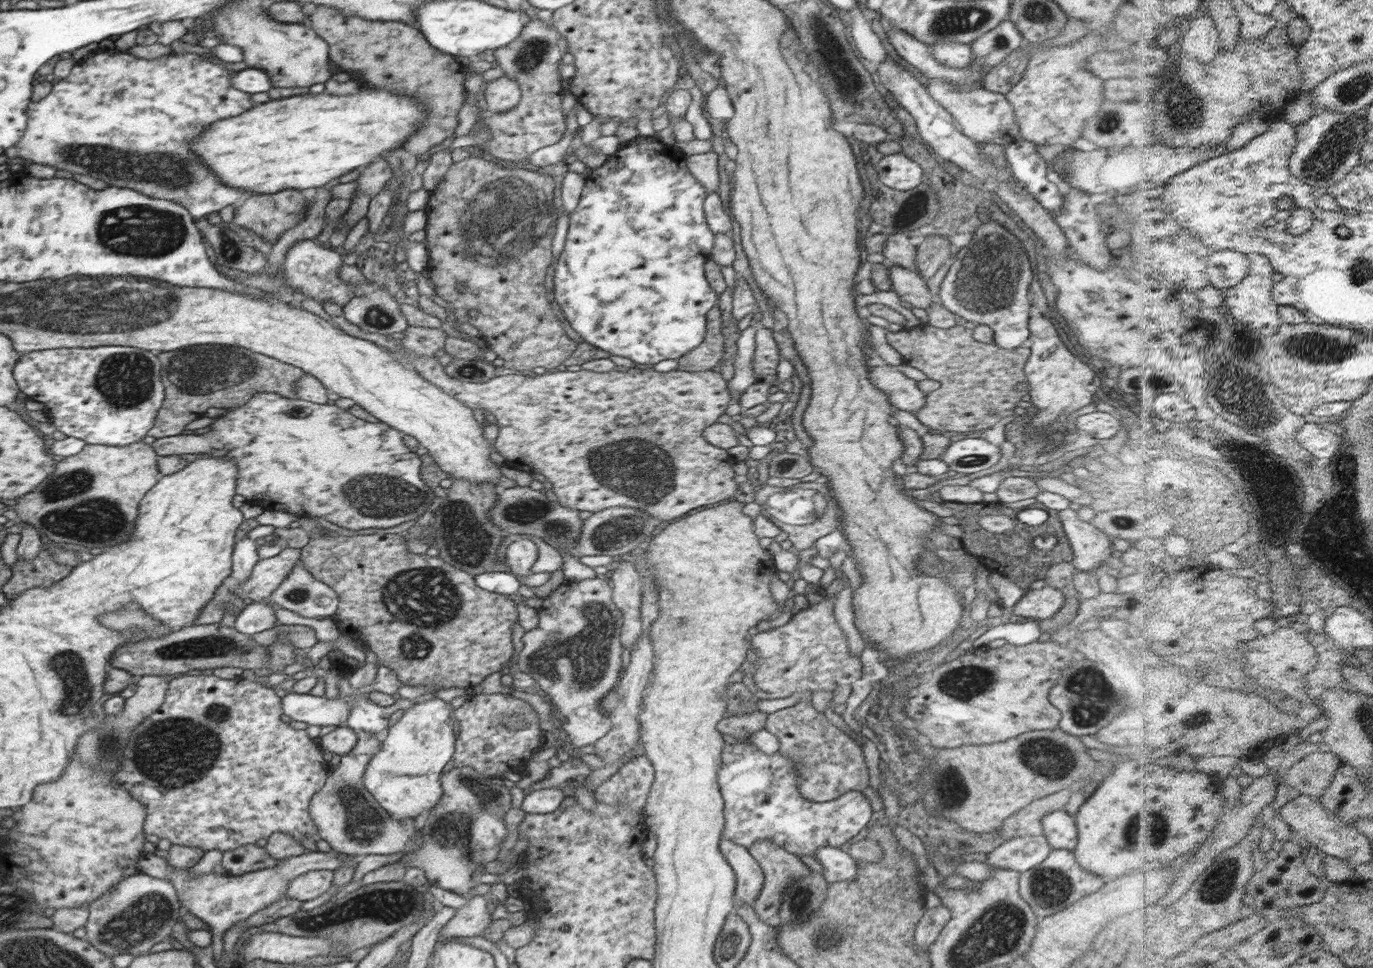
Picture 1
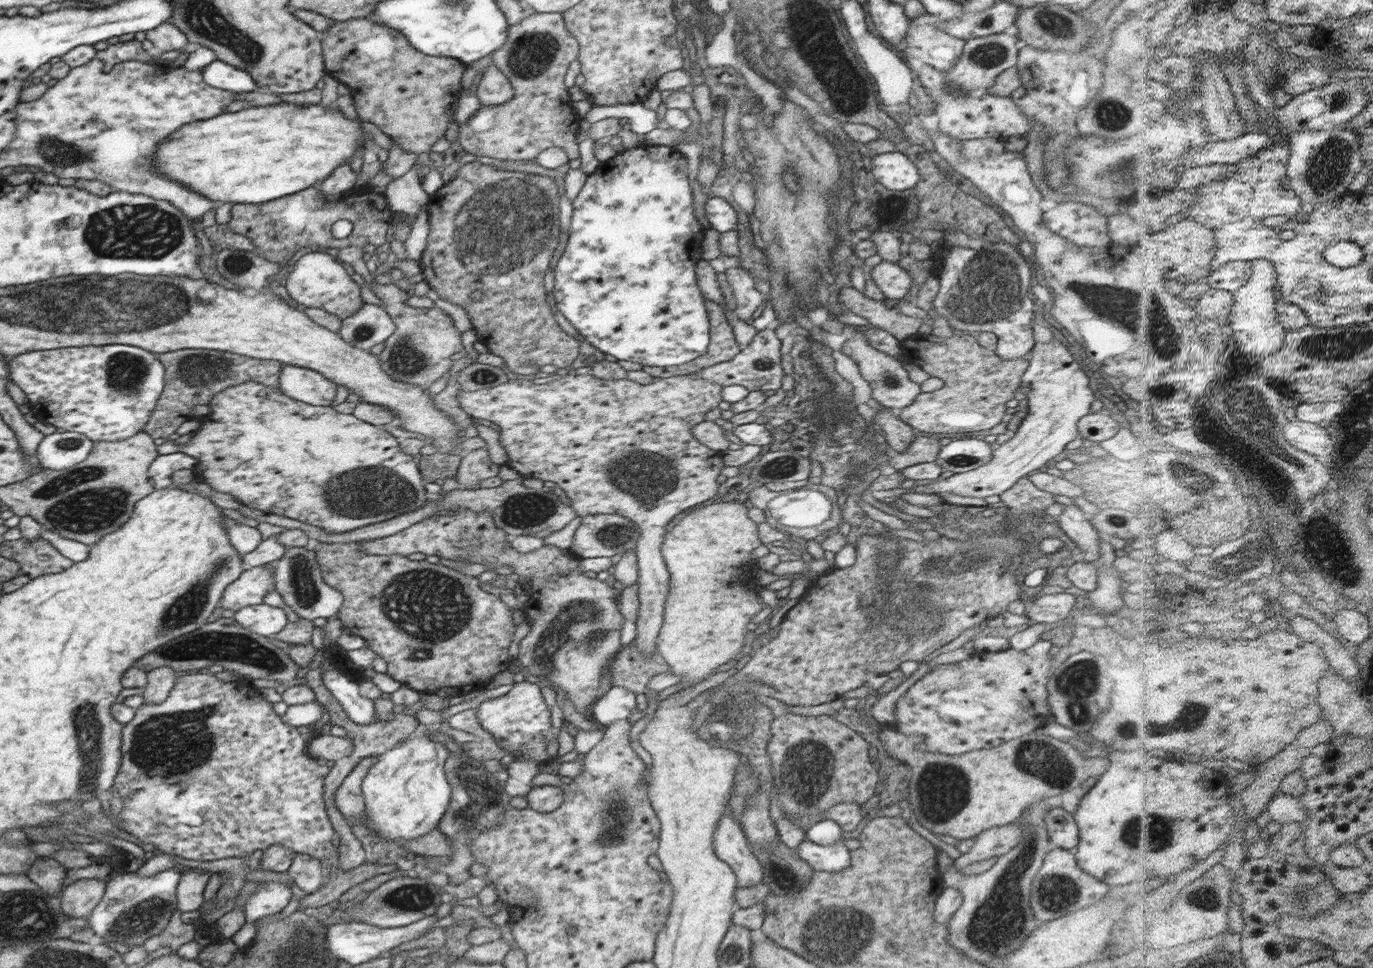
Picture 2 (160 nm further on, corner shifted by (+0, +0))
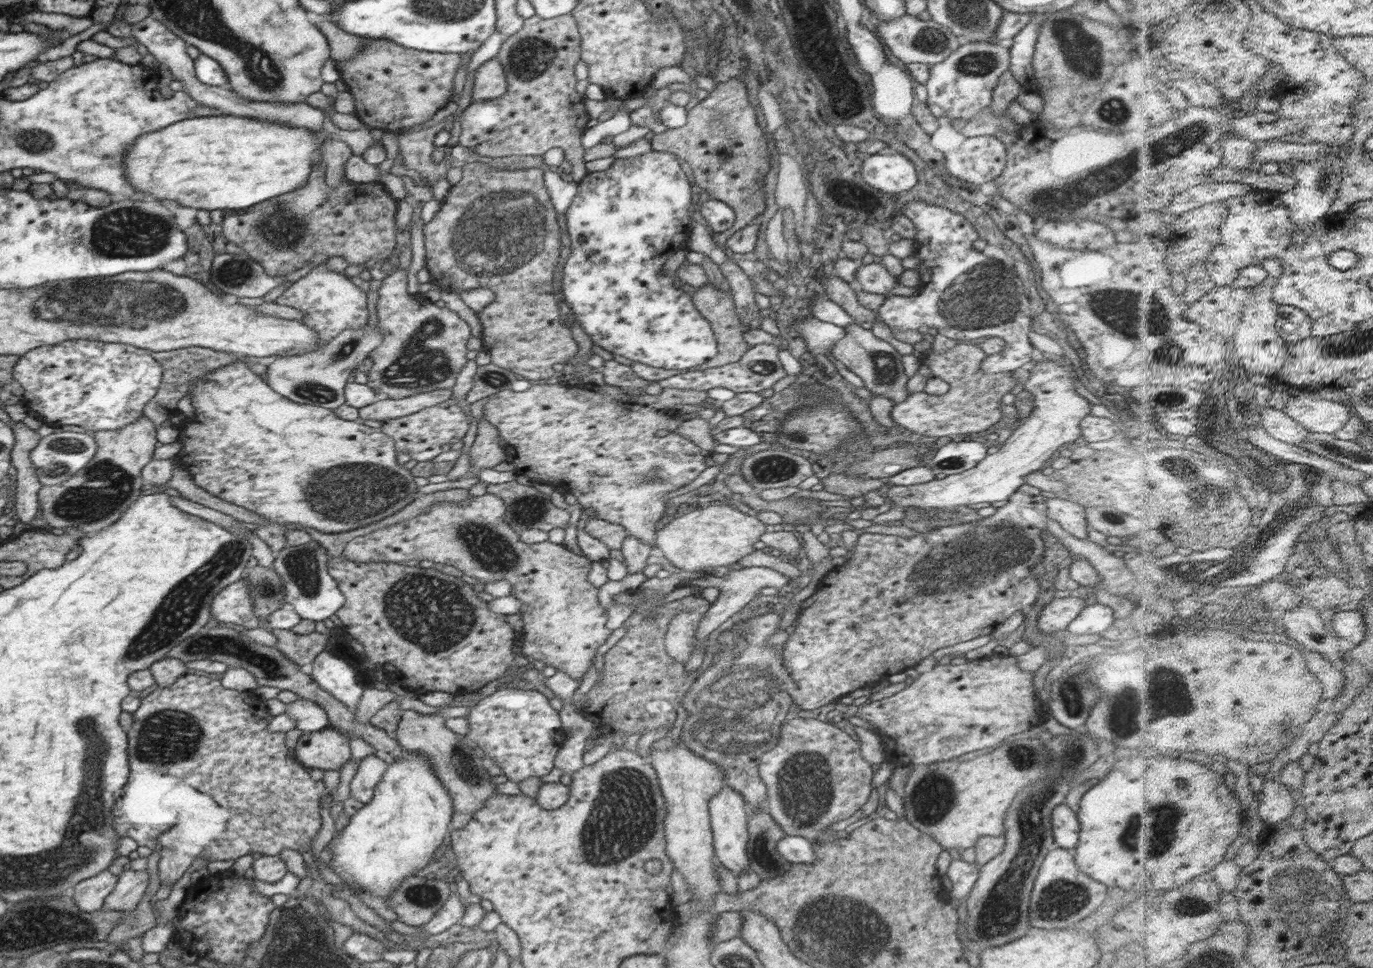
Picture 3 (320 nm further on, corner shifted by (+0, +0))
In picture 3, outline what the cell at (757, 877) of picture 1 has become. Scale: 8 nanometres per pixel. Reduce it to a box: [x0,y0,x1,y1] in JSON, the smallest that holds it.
[709,784,750,876]

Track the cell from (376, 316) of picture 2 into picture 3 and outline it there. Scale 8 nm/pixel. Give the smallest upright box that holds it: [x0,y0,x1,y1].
[264,324,382,410]

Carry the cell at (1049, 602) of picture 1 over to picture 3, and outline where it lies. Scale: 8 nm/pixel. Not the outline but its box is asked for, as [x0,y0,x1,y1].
[1038,598,1088,634]

